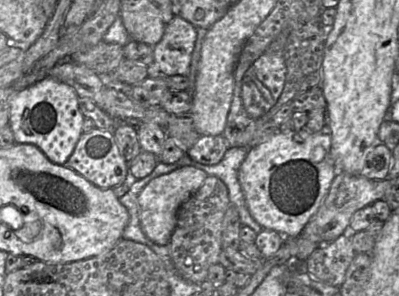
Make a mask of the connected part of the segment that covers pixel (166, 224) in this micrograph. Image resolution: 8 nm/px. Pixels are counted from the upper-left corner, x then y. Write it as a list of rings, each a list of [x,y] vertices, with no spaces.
[[[184,166],[168,174],[151,180],[139,193],[139,219],[145,236],[152,242],[168,245],[177,224],[177,213],[181,205],[188,200],[203,184],[208,174],[193,166]]]

